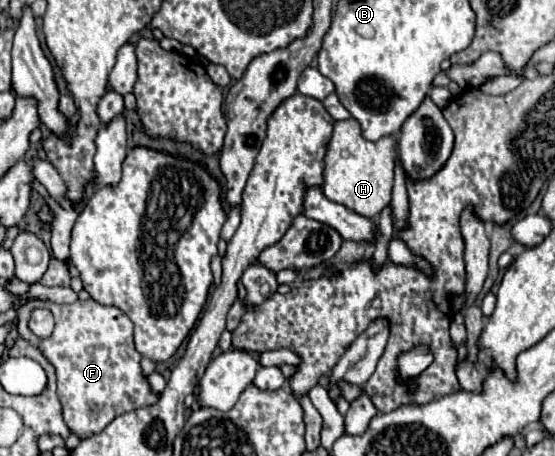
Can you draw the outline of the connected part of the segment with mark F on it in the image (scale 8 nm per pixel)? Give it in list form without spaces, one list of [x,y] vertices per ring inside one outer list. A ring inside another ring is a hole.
[[[29,299],[17,309],[17,331],[21,339],[37,347],[55,367],[63,421],[79,439],[101,433],[121,413],[159,401],[159,393],[151,389],[145,373],[141,371],[141,355],[133,345],[133,323],[113,305],[101,305],[93,299],[75,301],[71,305]],[[33,307],[47,307],[55,315],[55,331],[51,337],[37,339],[29,331],[27,319]]]

